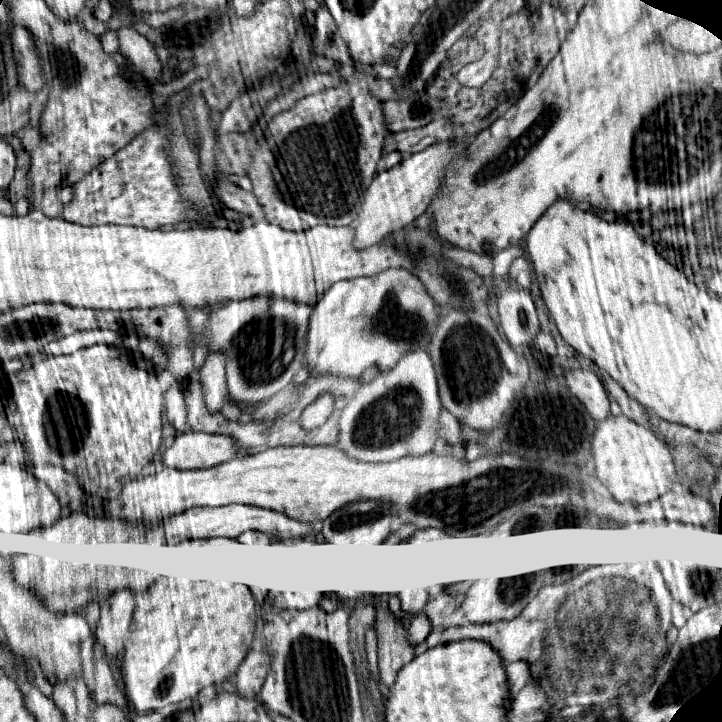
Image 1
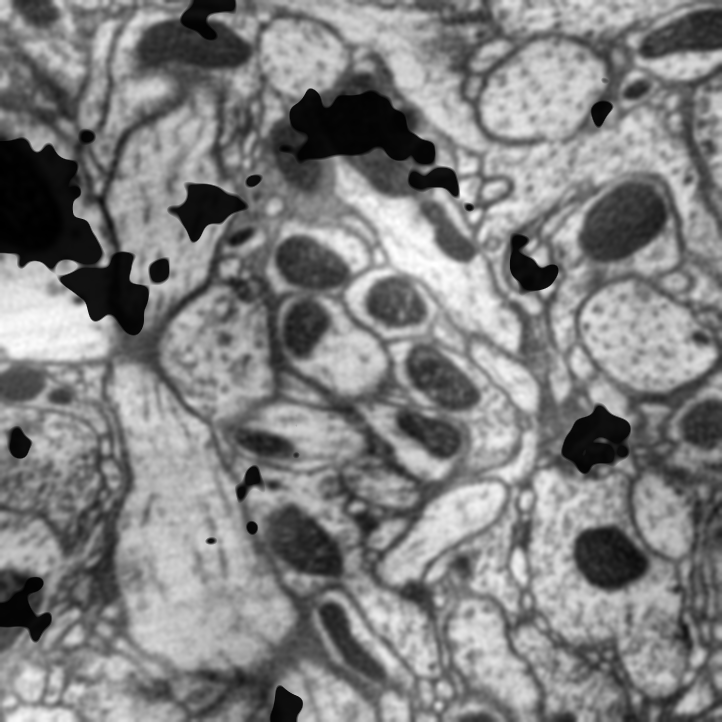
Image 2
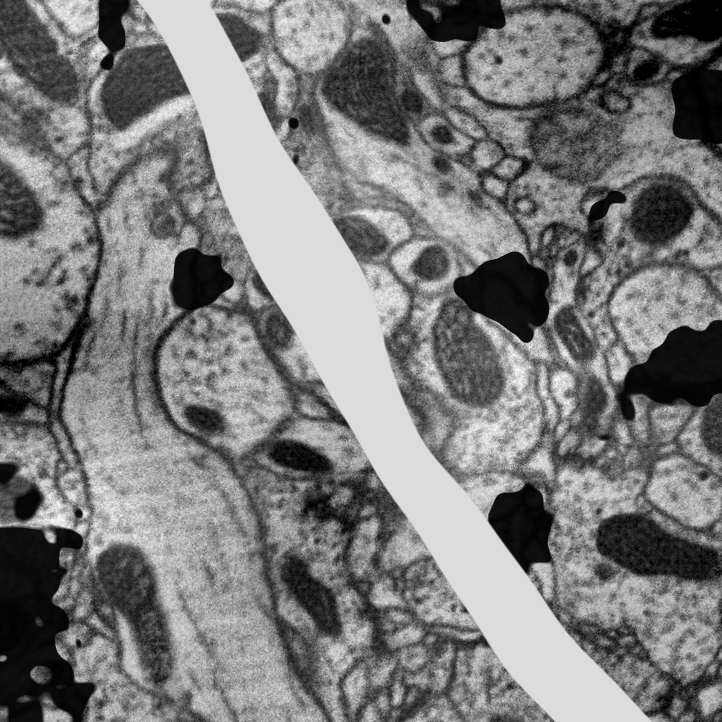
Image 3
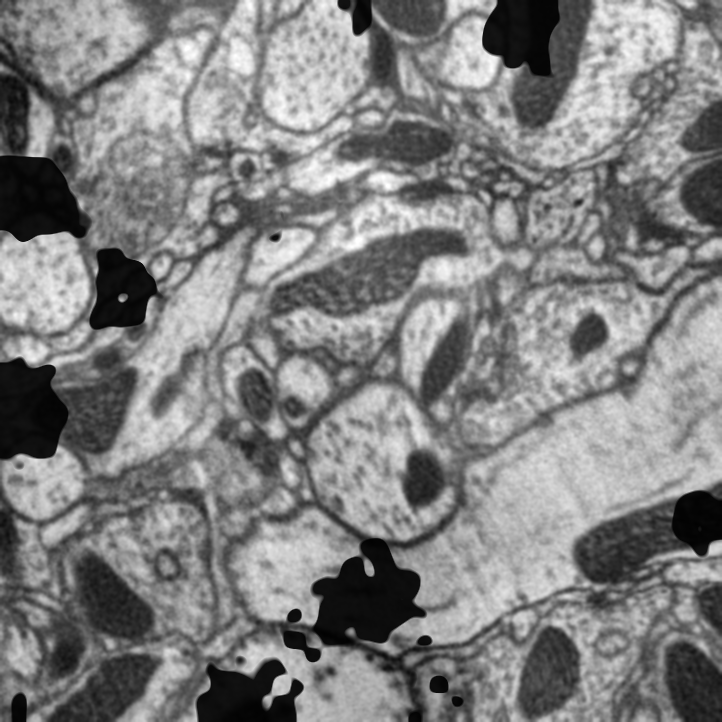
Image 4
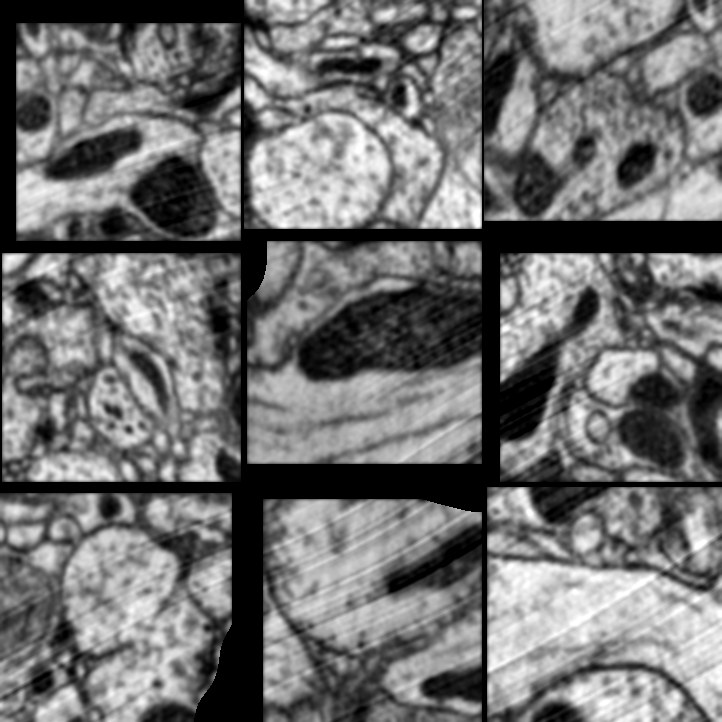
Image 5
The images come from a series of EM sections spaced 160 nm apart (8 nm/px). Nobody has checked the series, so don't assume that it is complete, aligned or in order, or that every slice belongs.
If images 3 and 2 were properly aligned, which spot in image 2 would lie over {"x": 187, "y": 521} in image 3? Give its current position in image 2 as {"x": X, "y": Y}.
{"x": 197, "y": 511}

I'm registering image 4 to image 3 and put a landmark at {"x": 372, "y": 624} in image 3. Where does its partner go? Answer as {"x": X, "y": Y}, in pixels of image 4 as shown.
{"x": 589, "y": 278}

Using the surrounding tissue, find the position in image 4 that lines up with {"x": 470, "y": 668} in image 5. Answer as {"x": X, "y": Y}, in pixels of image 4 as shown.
{"x": 135, "y": 691}

